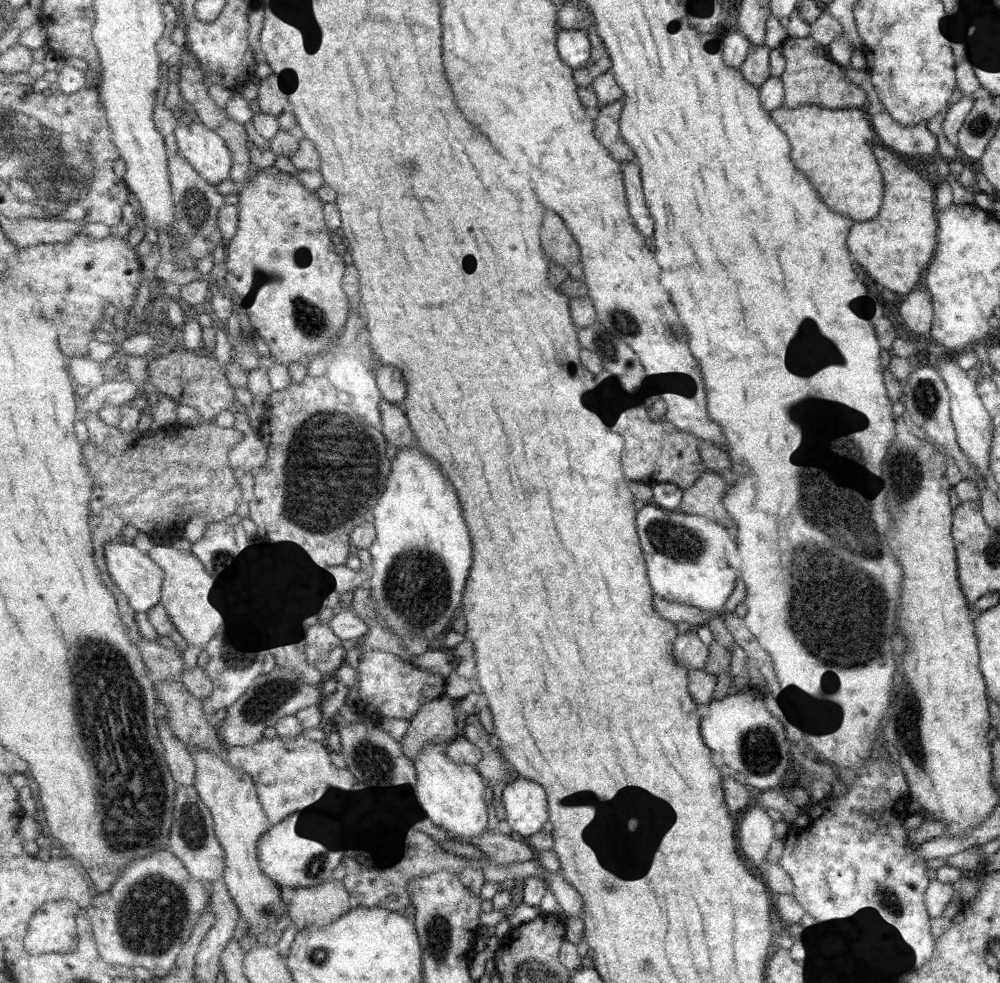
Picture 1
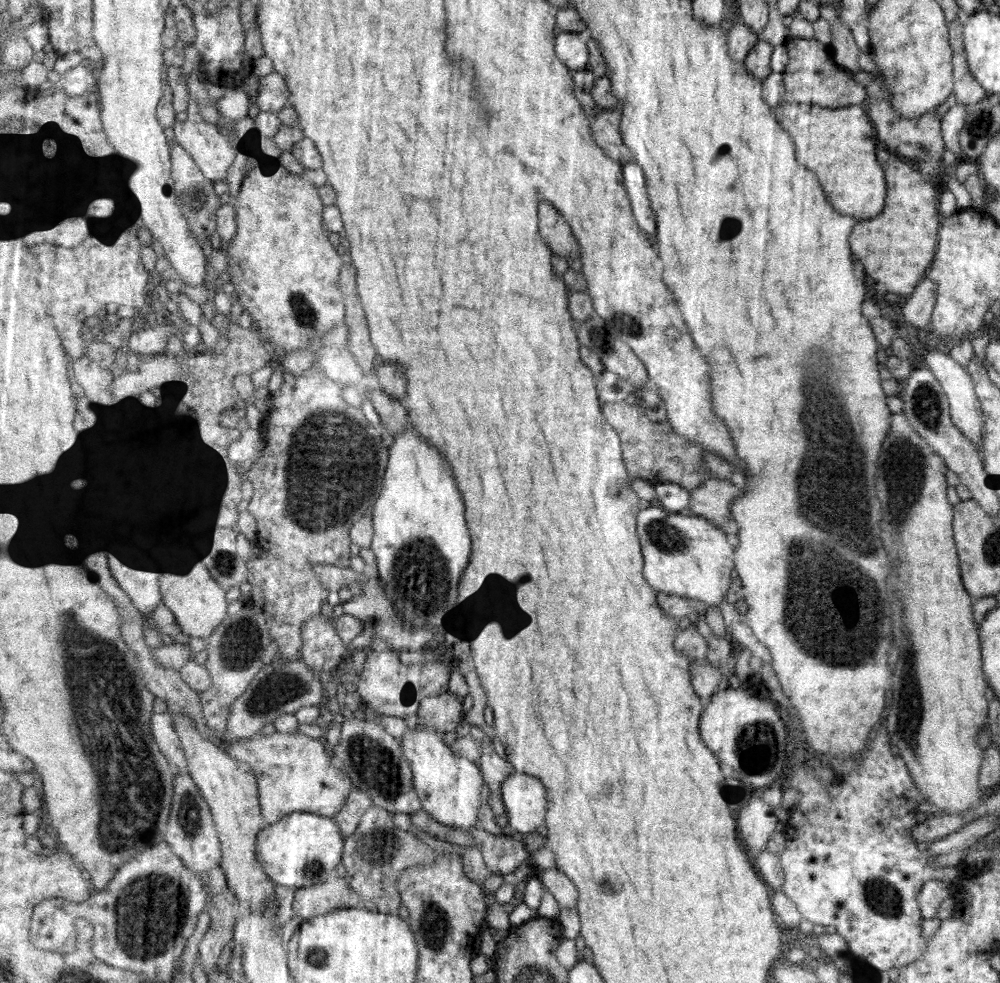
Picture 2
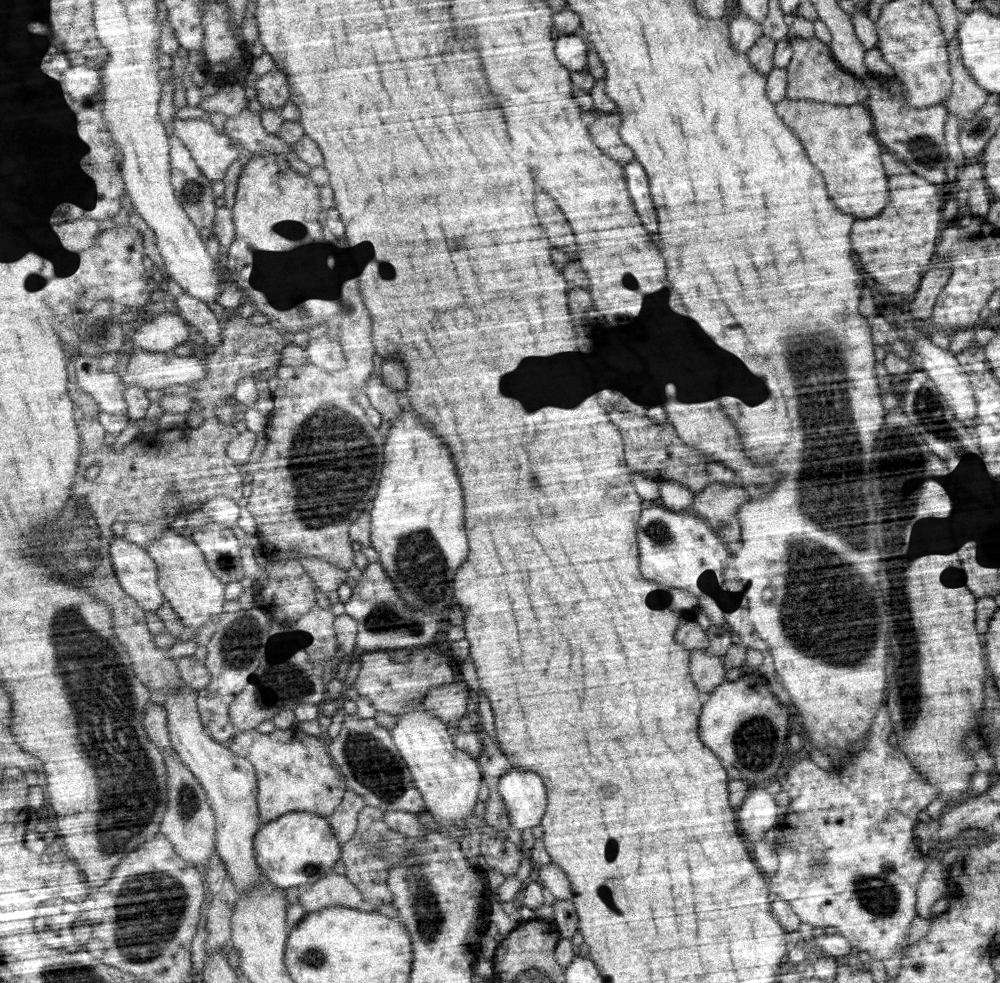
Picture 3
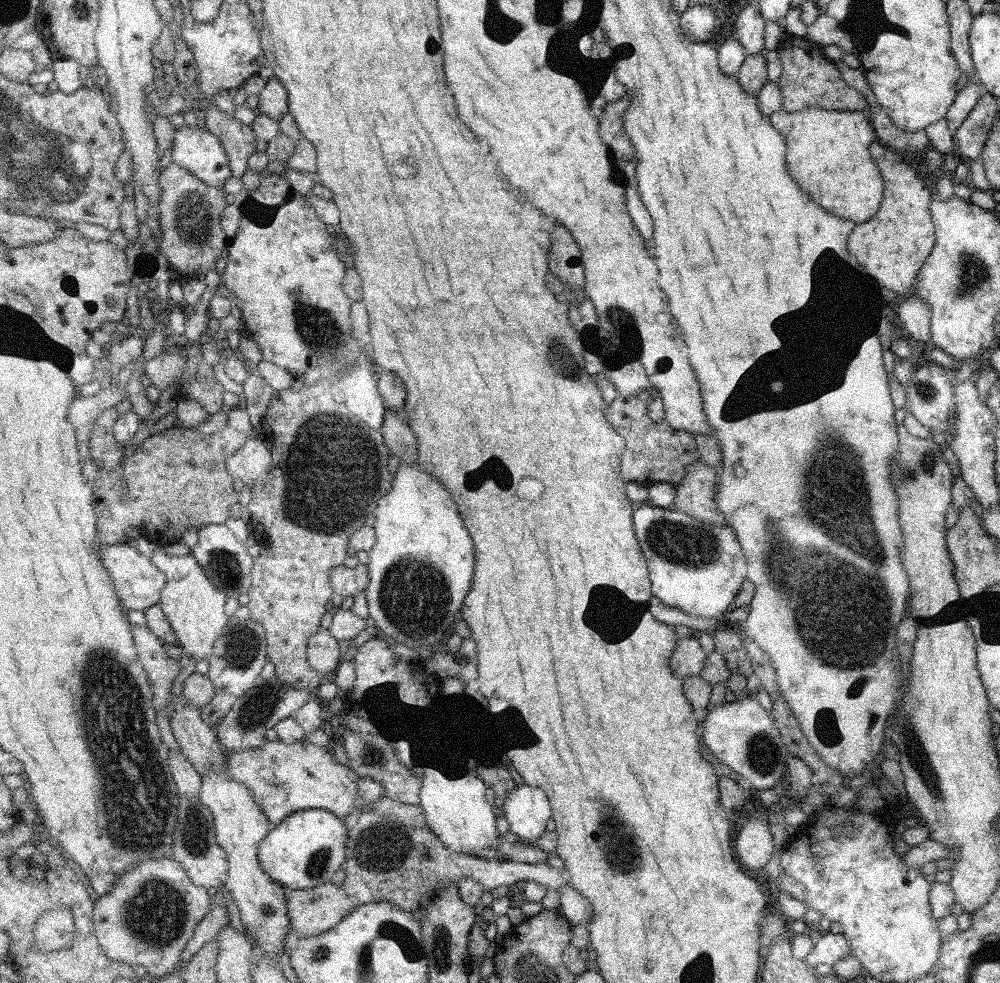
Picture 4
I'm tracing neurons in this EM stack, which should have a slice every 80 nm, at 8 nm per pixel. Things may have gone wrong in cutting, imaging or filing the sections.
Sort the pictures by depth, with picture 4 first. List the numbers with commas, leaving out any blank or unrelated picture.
4, 1, 2, 3

